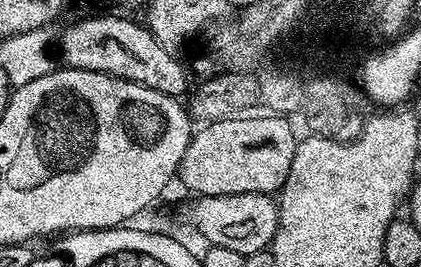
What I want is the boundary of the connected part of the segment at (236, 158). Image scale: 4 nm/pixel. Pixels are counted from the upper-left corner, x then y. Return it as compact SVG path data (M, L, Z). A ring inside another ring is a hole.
M261 117L249 120L218 120L201 126L195 132L180 162L179 182L184 182L193 196L202 195L237 195L238 193L262 193L272 195L284 186L290 173L290 165L294 165L294 153L298 136L287 118Z

